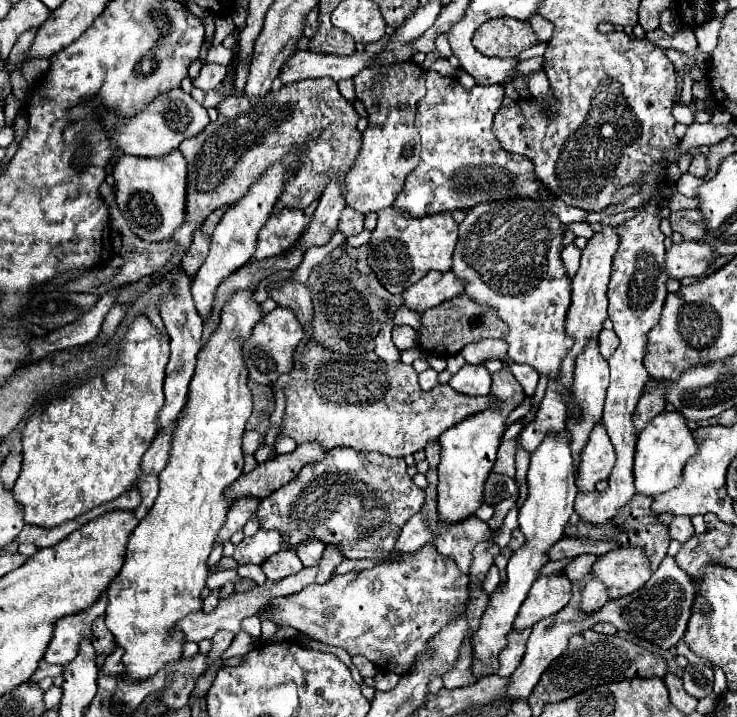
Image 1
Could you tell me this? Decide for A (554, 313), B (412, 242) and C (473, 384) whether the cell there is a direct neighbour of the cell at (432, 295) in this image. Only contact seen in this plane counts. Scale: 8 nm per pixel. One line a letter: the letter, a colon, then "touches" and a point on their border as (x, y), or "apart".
A: touches (460, 279)
B: touches (424, 276)
C: apart

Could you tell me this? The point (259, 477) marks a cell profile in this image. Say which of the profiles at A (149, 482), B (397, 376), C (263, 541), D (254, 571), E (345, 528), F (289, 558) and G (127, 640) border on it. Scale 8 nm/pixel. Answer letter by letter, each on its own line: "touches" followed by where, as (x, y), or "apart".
A: apart
B: touches (315, 441)
C: apart
D: apart
E: touches (296, 476)
F: apart
G: touches (231, 485)

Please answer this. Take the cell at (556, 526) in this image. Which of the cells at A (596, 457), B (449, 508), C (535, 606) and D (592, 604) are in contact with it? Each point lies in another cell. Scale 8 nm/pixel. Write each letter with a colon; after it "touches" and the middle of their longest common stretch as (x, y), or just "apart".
A: touches (575, 482)
B: apart
C: touches (523, 601)
D: apart

